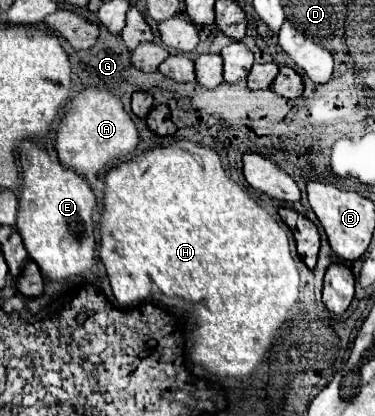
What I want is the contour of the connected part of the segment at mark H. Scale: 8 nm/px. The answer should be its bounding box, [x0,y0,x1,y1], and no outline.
[100,139,298,379]

